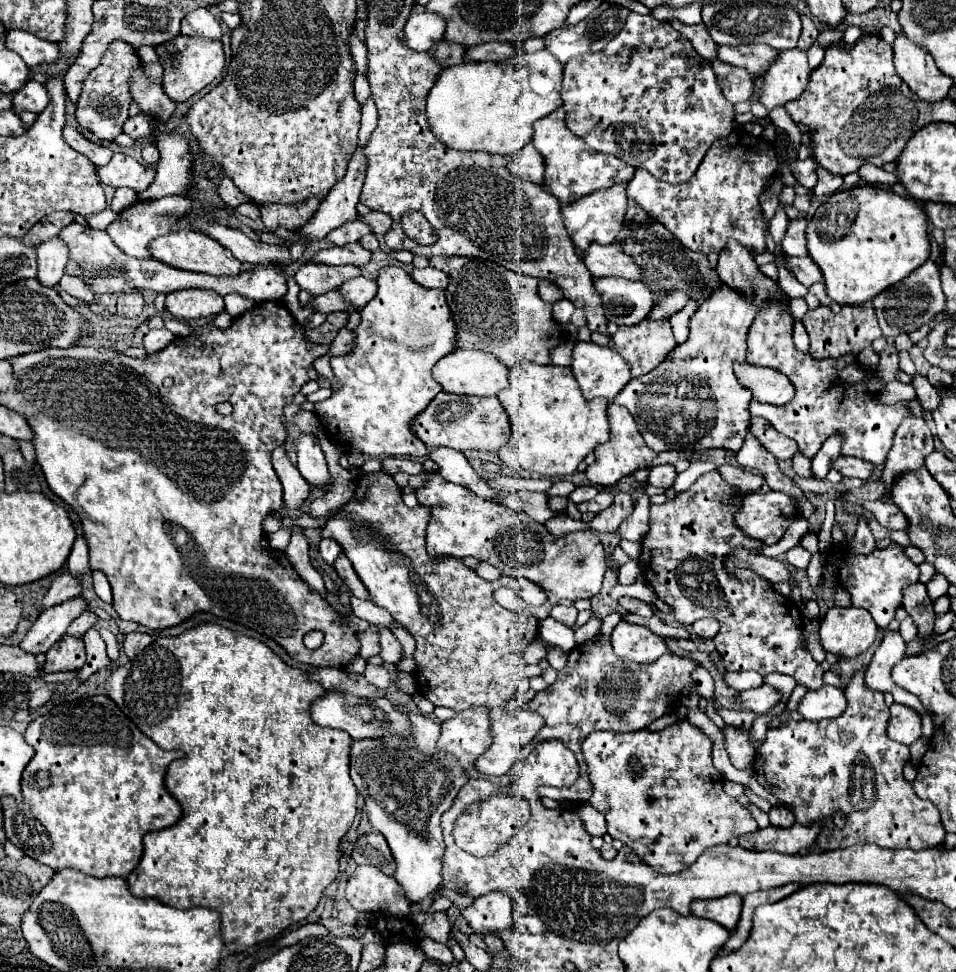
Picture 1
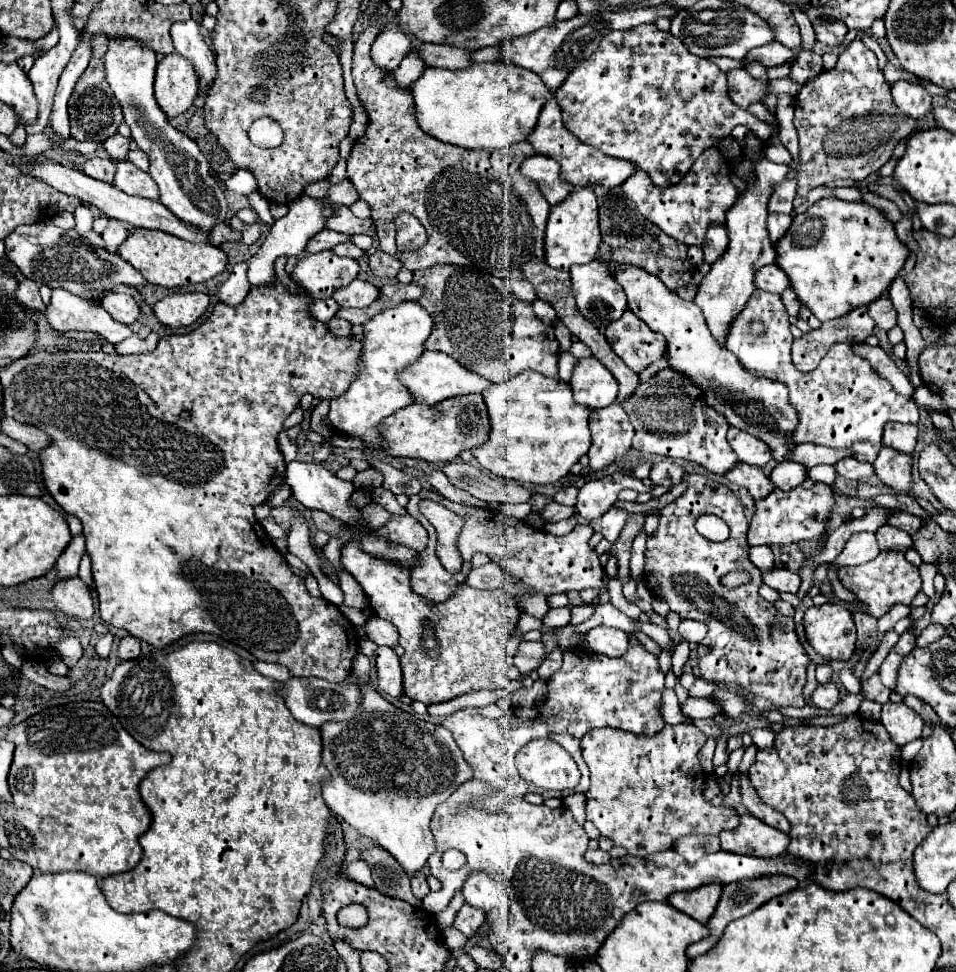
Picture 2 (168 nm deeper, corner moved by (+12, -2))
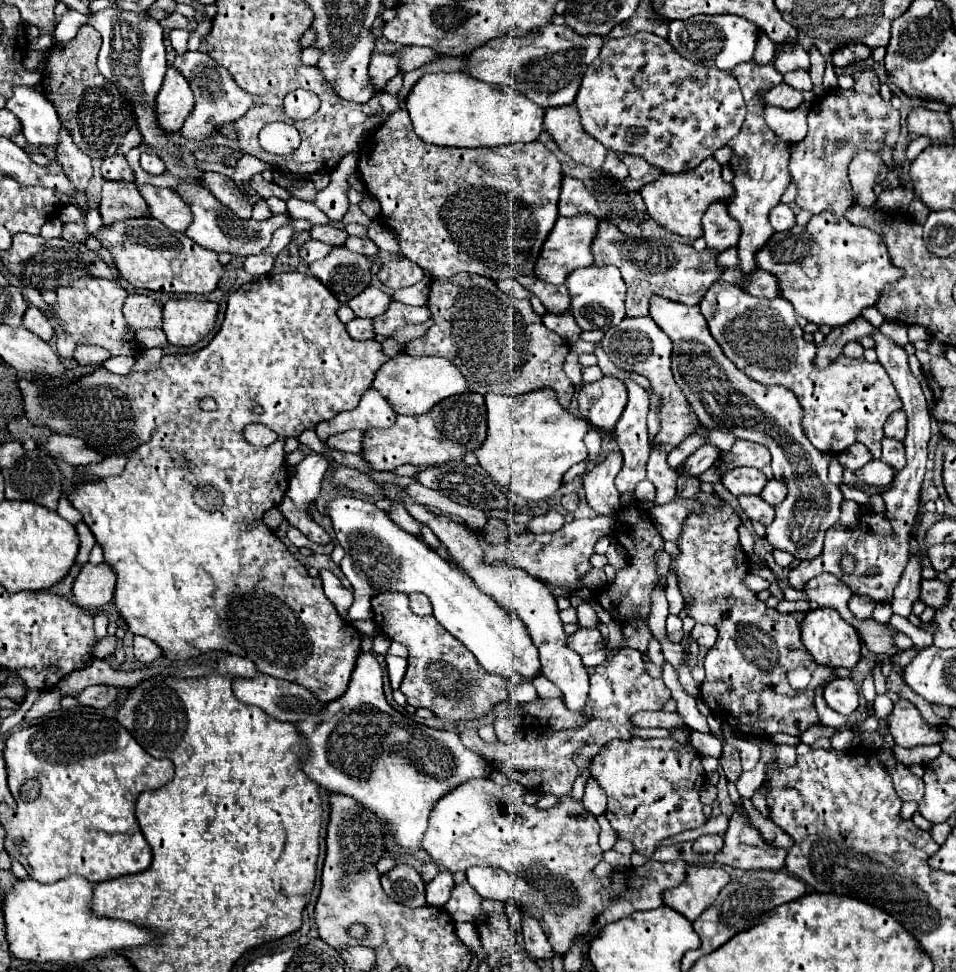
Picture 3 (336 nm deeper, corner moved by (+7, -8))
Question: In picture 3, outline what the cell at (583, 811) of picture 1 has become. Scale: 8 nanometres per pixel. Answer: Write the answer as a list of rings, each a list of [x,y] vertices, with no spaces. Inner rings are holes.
[[[603,814],[597,818],[597,822],[599,822],[599,826],[601,826],[601,832],[599,832],[599,846],[601,846],[601,850],[611,850],[613,844],[615,844],[615,840],[617,840],[617,834],[613,832],[613,828],[609,826],[609,822],[605,820]]]

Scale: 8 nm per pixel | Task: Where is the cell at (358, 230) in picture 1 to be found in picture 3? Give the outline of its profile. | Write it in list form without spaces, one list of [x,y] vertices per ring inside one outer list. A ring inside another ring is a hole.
[[[309,240],[309,242],[305,242],[305,244],[299,248],[299,256],[301,256],[307,264],[311,264],[311,262],[315,262],[315,260],[319,260],[319,258],[325,258],[331,250],[333,250],[333,246],[325,244],[325,242],[321,242],[321,240]]]

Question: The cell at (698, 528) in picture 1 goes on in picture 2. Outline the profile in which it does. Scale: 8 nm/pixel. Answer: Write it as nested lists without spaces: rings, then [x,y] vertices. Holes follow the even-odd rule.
[[[686,474],[684,480],[688,482],[688,490],[676,498],[672,504],[660,510],[660,526],[654,536],[648,538],[646,542],[646,572],[644,580],[648,588],[654,592],[656,598],[664,598],[670,604],[670,610],[678,612],[680,618],[690,618],[690,620],[700,620],[708,626],[706,638],[700,642],[698,648],[698,666],[700,666],[700,678],[714,682],[718,688],[728,690],[732,694],[738,694],[748,706],[744,714],[750,718],[764,718],[766,712],[770,710],[780,710],[786,706],[804,706],[804,696],[802,688],[806,684],[806,668],[808,668],[808,654],[804,646],[798,640],[796,626],[792,618],[782,616],[770,602],[766,602],[760,594],[758,588],[762,584],[760,570],[748,560],[748,542],[746,542],[746,532],[748,532],[748,520],[744,514],[742,502],[728,490],[728,486],[710,480],[700,474]],[[702,514],[716,514],[720,516],[728,528],[730,528],[730,538],[726,542],[710,542],[704,536],[700,536],[694,528],[694,522]],[[732,570],[744,570],[750,574],[750,582],[736,586],[736,588],[726,588],[722,586],[722,578],[732,572]]]

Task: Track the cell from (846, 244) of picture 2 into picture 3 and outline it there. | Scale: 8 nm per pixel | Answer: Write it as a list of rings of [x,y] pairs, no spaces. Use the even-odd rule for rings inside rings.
[[[833,212],[811,216],[805,226],[775,232],[773,240],[757,252],[757,264],[779,278],[781,296],[793,304],[799,316],[831,328],[849,324],[865,308],[875,306],[885,284],[897,282],[905,274],[893,266],[881,234],[855,226],[845,216],[835,218]]]

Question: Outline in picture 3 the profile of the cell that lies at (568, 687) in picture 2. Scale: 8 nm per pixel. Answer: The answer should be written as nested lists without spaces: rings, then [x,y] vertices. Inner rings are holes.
[[[621,648],[611,660],[605,660],[599,666],[587,668],[589,674],[589,696],[587,704],[581,710],[589,714],[591,720],[585,726],[567,728],[553,732],[549,728],[531,728],[523,740],[517,742],[485,742],[479,738],[477,730],[463,730],[459,734],[465,748],[477,752],[491,766],[509,766],[507,776],[513,782],[519,782],[525,788],[533,788],[537,794],[555,794],[569,796],[575,778],[583,768],[589,766],[599,748],[613,740],[633,738],[631,716],[641,710],[663,710],[665,702],[671,698],[671,690],[663,684],[661,678],[651,678],[641,668],[641,652],[633,648]]]

